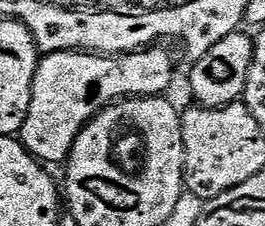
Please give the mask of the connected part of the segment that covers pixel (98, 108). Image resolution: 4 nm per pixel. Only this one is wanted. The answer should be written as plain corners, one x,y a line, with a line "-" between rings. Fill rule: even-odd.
163,48
136,50
133,54
88,54
77,50
62,50
56,54
43,54
33,76
33,92
27,119
21,131
21,141
34,158
44,164
66,163
73,144
81,131
99,115
105,107
124,98
150,98
168,93
175,78
175,62

